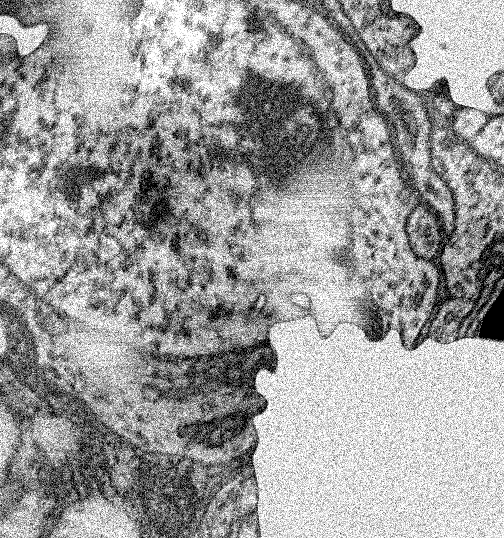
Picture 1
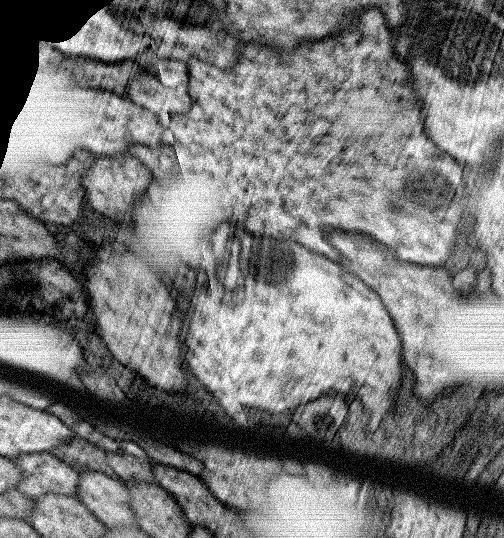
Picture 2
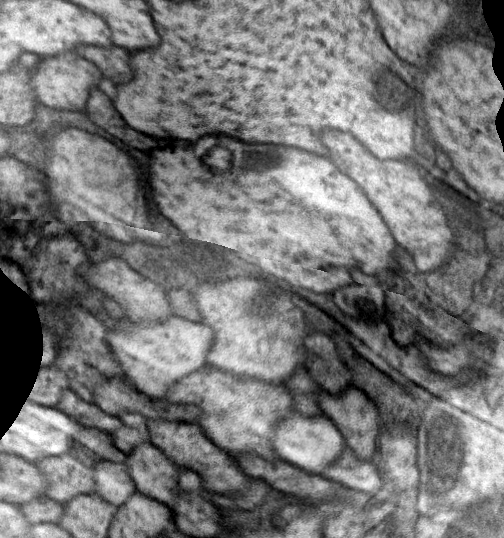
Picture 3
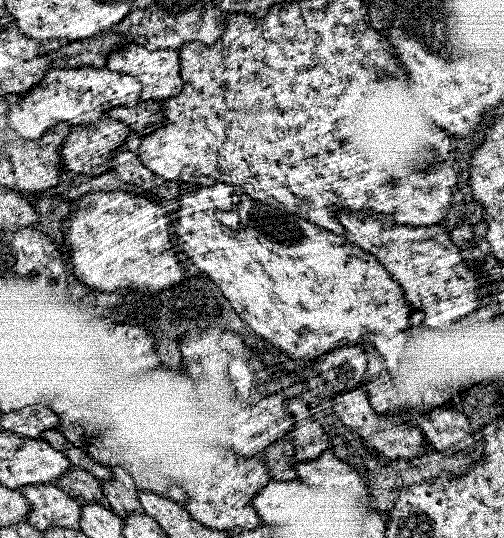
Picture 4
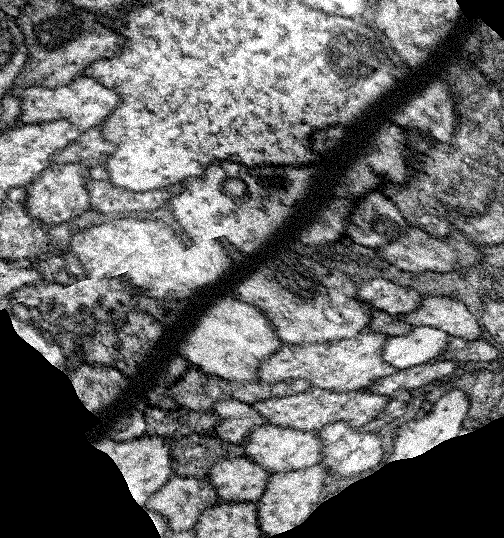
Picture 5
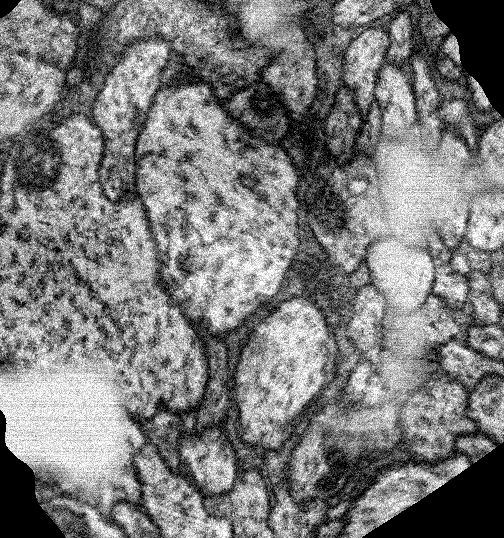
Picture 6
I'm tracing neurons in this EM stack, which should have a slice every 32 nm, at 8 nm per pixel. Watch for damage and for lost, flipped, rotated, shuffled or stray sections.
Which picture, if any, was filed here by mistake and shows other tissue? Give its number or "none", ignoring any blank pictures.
1

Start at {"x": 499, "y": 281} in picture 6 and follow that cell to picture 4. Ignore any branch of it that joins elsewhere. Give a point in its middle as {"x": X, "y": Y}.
{"x": 81, "y": 486}

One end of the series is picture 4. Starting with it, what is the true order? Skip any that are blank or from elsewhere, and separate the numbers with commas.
4, 2, 3, 5, 6

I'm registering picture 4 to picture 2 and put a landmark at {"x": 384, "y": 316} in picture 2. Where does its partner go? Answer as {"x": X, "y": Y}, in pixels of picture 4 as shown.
{"x": 381, "y": 273}

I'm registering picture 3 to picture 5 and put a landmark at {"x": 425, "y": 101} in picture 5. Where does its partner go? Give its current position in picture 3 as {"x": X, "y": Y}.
{"x": 423, "y": 234}

